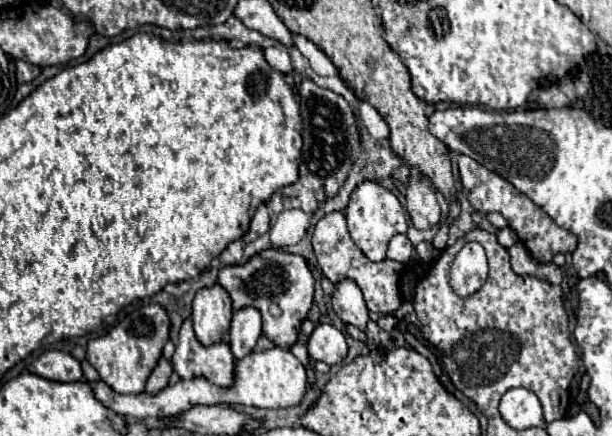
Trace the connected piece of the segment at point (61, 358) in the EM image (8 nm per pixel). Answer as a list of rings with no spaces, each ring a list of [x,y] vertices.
[[[46,350],[30,368],[30,372],[58,382],[76,382],[82,380],[82,366],[80,362],[62,350]]]

